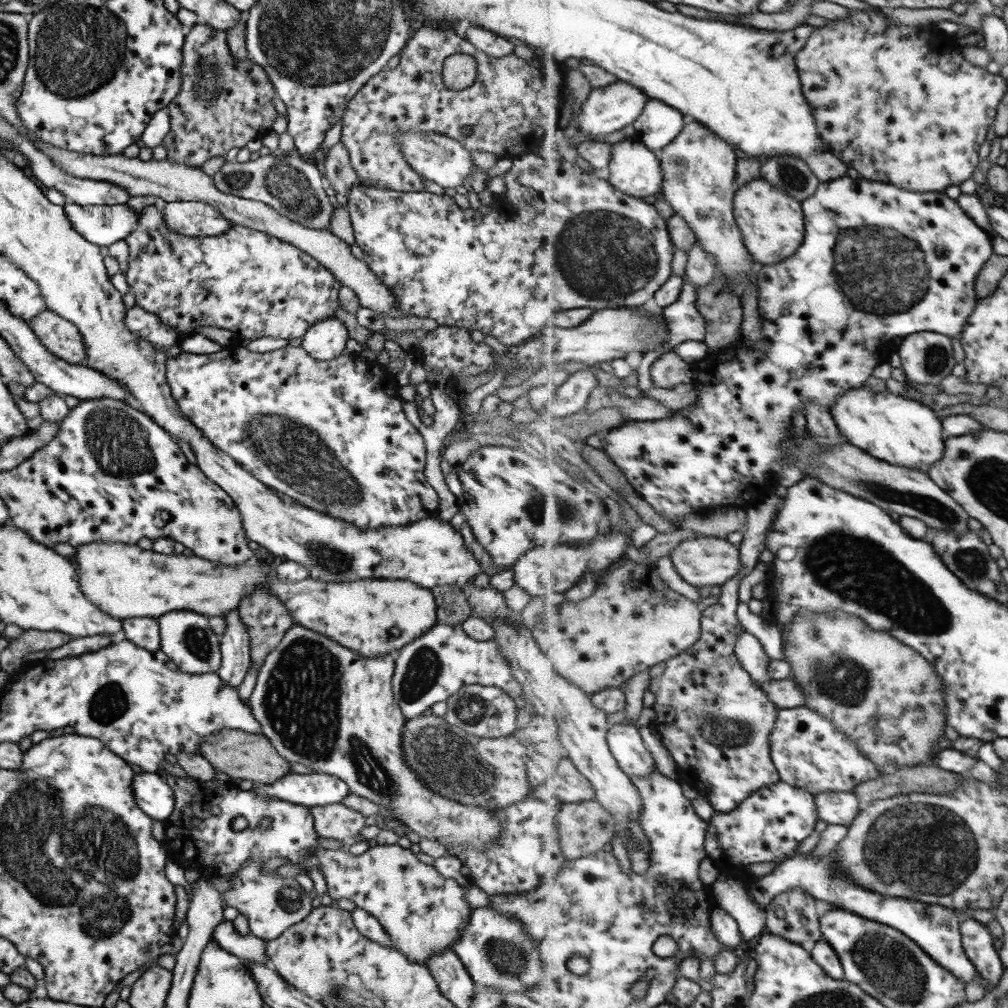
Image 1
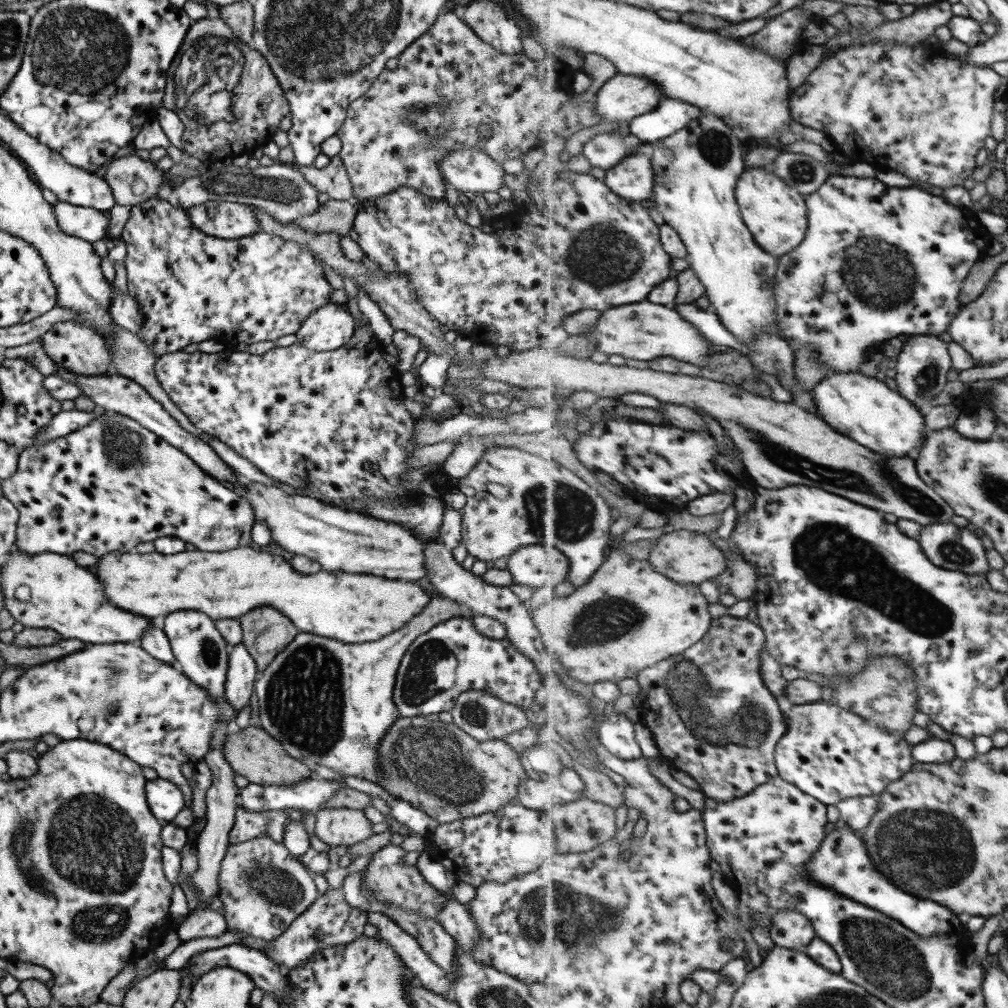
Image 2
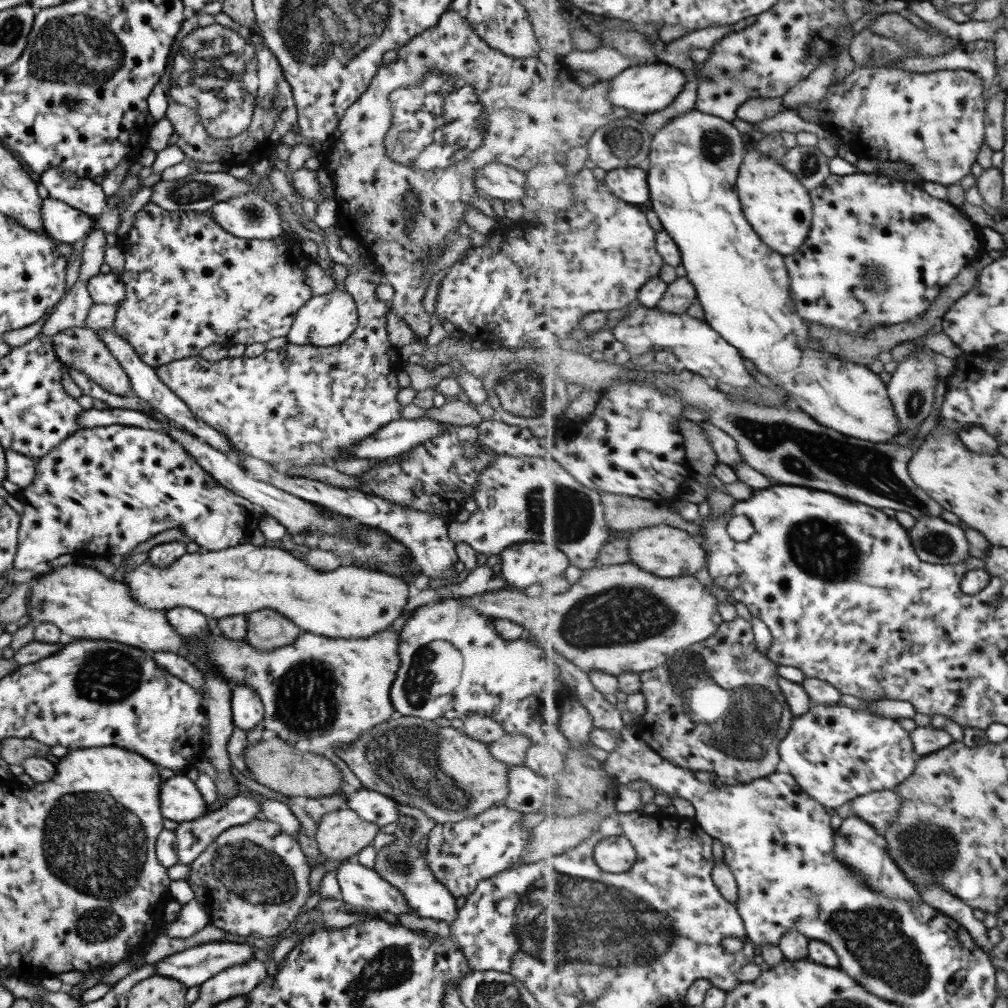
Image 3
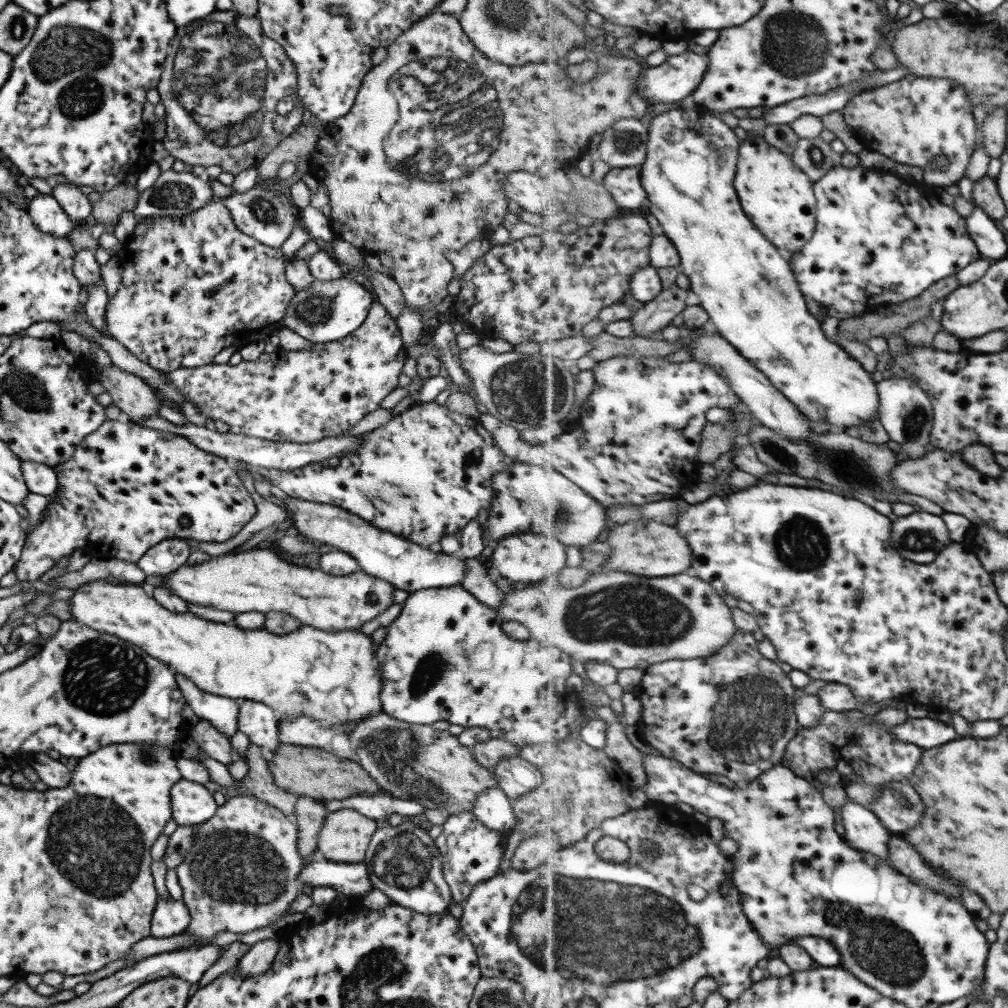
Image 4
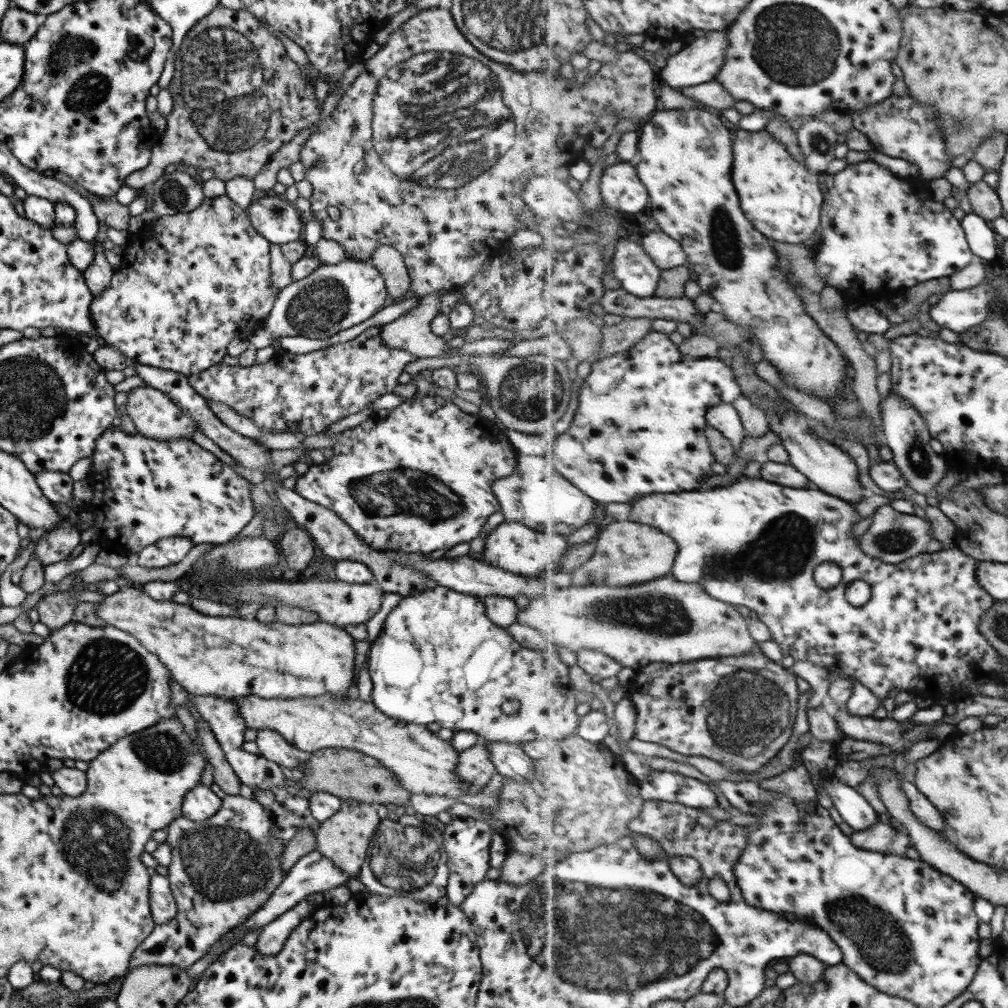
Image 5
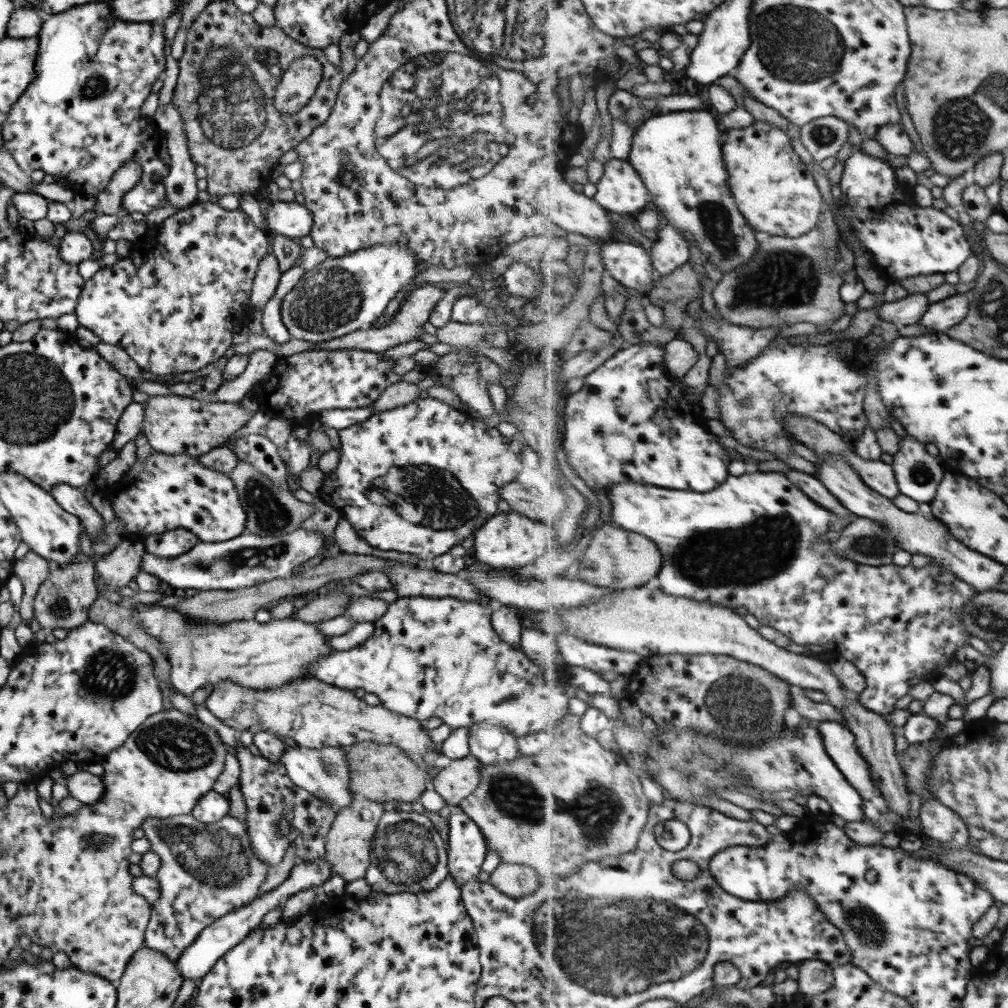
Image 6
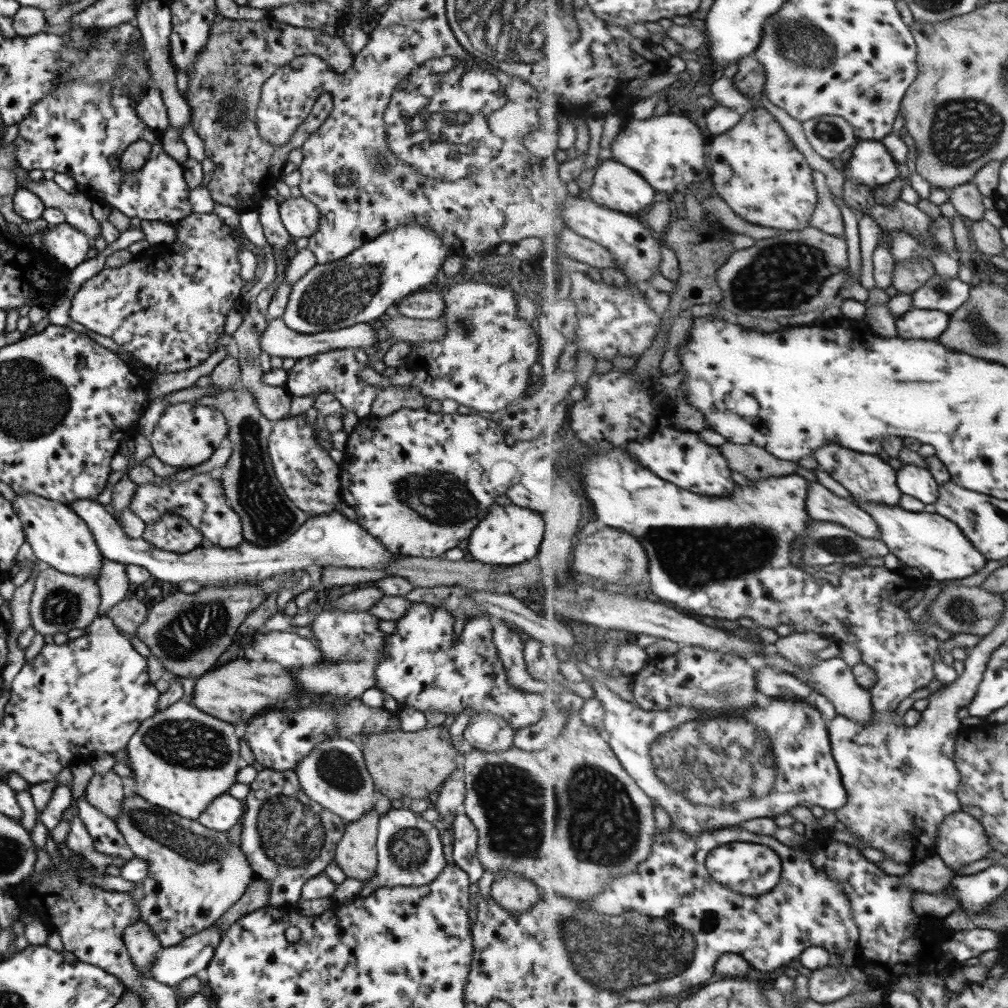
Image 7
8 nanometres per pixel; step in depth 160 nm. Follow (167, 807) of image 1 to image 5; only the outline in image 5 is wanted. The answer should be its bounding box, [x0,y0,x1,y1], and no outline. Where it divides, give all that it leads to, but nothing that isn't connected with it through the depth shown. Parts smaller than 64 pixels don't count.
[180,782,222,822]

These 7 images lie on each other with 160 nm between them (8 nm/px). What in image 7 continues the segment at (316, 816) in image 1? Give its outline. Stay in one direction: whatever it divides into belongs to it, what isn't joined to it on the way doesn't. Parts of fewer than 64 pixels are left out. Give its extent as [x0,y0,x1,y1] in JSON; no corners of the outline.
[334,808,378,883]

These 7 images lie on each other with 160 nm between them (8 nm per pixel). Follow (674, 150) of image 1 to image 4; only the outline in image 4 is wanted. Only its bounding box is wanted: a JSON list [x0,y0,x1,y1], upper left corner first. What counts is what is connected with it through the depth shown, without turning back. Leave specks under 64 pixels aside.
[641,109,881,431]

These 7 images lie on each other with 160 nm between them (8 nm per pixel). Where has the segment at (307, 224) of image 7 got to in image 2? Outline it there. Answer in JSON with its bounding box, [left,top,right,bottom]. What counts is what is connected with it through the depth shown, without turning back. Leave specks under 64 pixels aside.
[185,201,260,239]

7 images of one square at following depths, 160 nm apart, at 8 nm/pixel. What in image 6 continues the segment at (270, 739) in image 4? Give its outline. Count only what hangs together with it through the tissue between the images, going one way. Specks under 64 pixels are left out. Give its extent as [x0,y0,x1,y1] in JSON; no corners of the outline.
[280,745,352,809]

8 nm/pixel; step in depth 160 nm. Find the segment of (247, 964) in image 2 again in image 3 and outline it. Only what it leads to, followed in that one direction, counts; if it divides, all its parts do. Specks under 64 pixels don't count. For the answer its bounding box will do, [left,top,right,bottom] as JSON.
[152,941,252,988]

